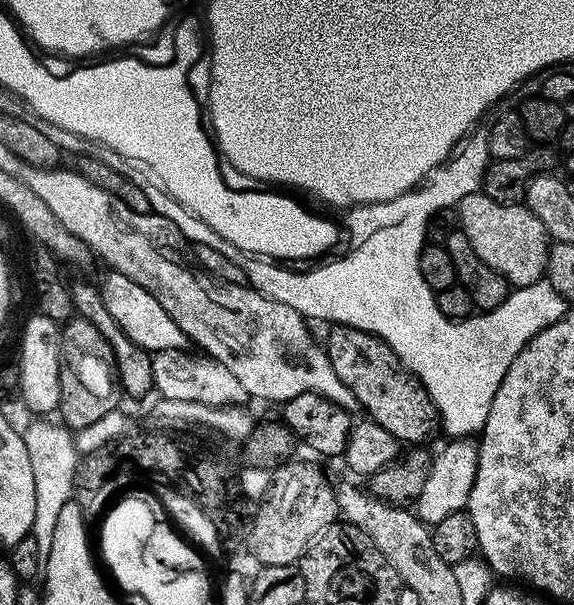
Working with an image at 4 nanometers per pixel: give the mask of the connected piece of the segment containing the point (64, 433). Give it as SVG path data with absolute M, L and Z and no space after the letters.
M43 423L39 427L24 428L22 434L34 481L34 527L31 535L40 544L41 557L46 561L52 549L58 514L74 496L75 473L80 456L72 432L62 424Z

